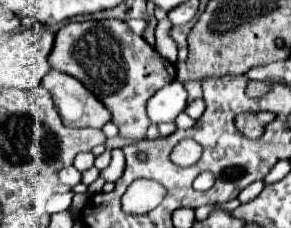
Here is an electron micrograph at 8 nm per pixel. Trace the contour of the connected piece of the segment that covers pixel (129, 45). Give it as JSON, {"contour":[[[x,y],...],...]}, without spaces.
{"contour":[[[85,20],[65,24],[55,36],[49,64],[51,68],[83,82],[111,110],[119,134],[133,140],[143,140],[149,128],[145,112],[147,100],[159,88],[175,80],[175,64],[161,58],[159,52],[141,36],[133,34],[123,20]]]}

